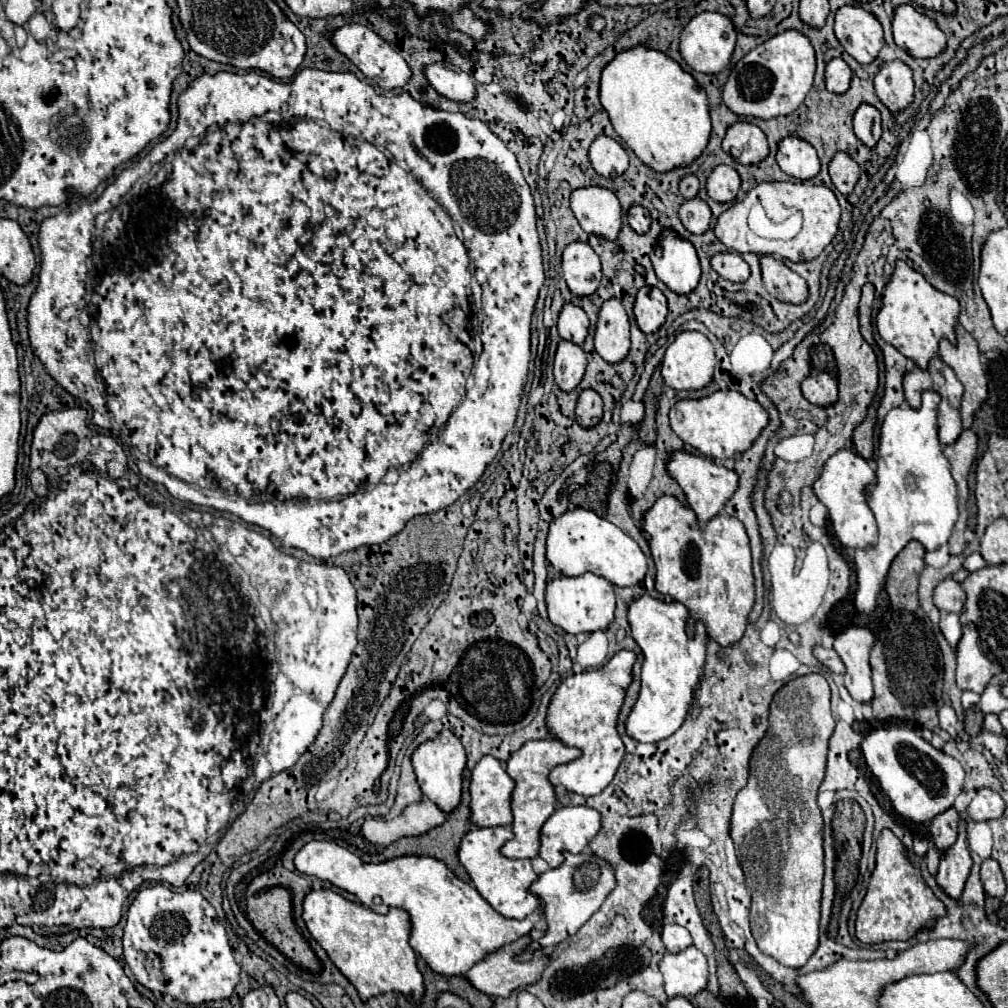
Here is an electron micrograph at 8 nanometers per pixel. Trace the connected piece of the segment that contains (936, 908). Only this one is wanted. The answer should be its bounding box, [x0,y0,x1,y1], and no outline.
[855,830,947,944]

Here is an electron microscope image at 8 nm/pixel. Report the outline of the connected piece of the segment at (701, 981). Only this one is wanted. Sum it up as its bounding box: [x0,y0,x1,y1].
[659,946,707,998]

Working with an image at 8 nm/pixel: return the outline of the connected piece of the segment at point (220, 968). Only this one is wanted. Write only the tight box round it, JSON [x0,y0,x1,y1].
[123,884,241,1006]

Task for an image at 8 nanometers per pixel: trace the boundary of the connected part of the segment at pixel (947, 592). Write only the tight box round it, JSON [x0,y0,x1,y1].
[933,578,965,612]

